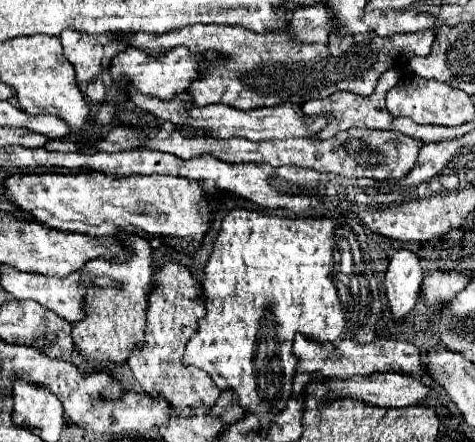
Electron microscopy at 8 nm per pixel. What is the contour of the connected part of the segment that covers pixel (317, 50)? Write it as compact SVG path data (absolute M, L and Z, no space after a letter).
M192 25L192 27L184 27L180 31L168 31L164 35L148 35L148 33L126 35L126 41L130 47L140 47L144 51L150 51L152 55L158 55L160 51L172 49L178 45L184 45L190 51L196 51L198 55L202 55L210 49L220 51L228 59L224 63L208 67L206 75L200 81L192 83L192 87L188 89L188 93L194 97L194 105L204 107L204 105L214 105L214 103L226 103L236 109L252 109L252 107L272 107L272 105L280 105L280 103L288 103L288 101L300 105L300 103L306 103L308 99L328 97L334 91L350 91L350 93L368 97L374 93L376 83L384 71L410 61L414 55L428 55L428 51L432 51L432 43L436 39L434 29L418 31L418 33L404 33L404 35L390 35L390 37L380 37L376 33L364 33L364 37L330 33L330 41L326 45L322 45L322 43L298 43L292 39L292 35L288 31L290 31L290 25L280 27L280 31L264 31L264 33L256 33L256 31L244 29L240 25L238 27L234 27L234 25L230 25L230 27L228 25Z

